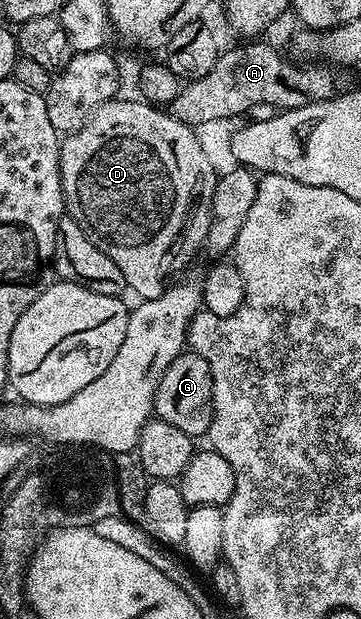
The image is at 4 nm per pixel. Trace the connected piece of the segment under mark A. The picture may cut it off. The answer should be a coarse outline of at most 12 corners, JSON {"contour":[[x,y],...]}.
{"contour":[[268,45],[225,48],[170,106],[193,127],[328,101],[335,68]]}

